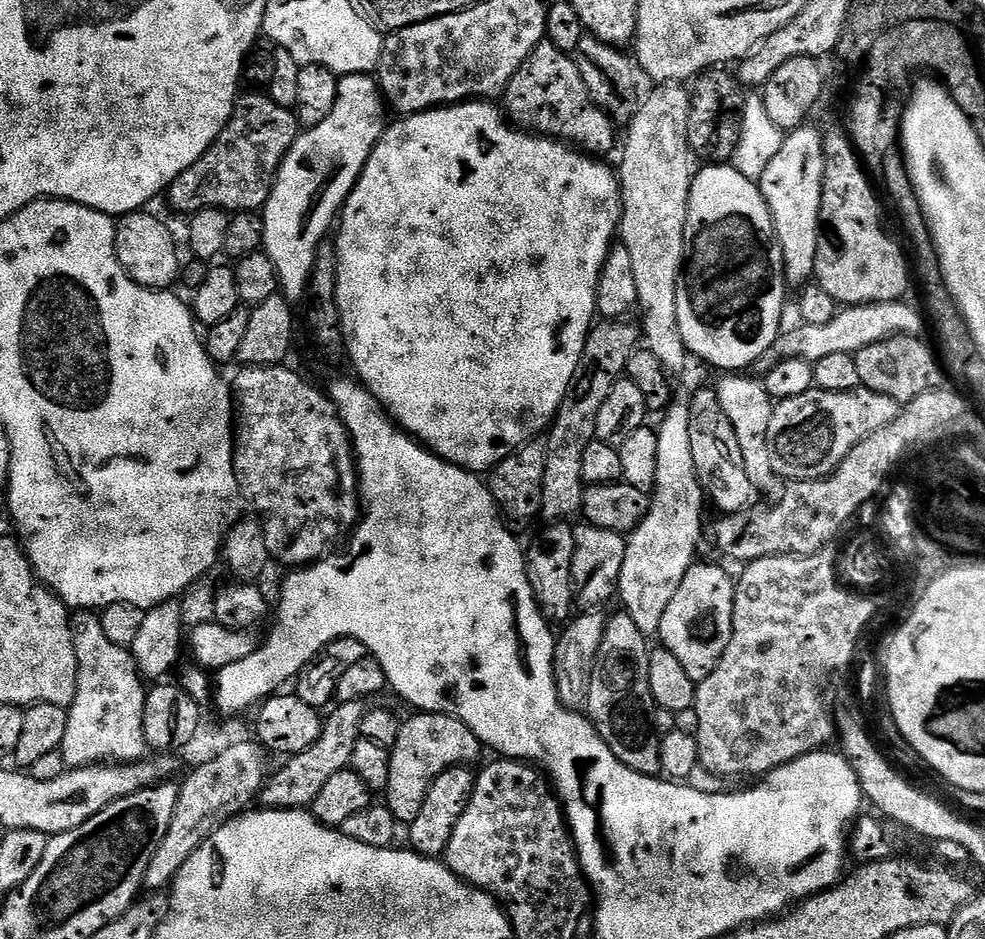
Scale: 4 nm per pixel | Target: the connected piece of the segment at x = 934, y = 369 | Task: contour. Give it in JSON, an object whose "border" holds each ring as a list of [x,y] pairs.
{"border":[[[891,336],[858,350],[854,355],[861,385],[872,392],[886,394],[886,398],[894,398],[901,406],[919,401],[923,392],[931,393],[936,390],[931,388],[938,387],[946,380],[941,361],[933,345],[929,341],[928,344],[920,336]]]}

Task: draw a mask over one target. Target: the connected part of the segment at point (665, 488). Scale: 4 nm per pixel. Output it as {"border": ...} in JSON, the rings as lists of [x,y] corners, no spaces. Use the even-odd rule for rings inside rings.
{"border":[[[672,402],[663,413],[664,421],[658,424],[658,468],[656,484],[650,493],[648,513],[643,522],[627,537],[626,560],[622,562],[622,574],[618,589],[618,600],[621,600],[623,611],[634,618],[634,626],[642,630],[642,634],[652,638],[662,626],[662,614],[666,614],[666,606],[670,606],[670,598],[682,586],[682,578],[686,578],[697,559],[696,547],[700,544],[700,526],[704,522],[704,504],[706,497],[696,477],[694,456],[690,454],[690,414],[687,403]]]}

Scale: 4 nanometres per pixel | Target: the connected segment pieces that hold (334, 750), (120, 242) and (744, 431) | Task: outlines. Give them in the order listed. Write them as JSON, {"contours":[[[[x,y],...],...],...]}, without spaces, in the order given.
{"contours":[[[[363,700],[337,703],[321,723],[318,742],[314,742],[314,746],[302,750],[296,756],[287,757],[283,761],[284,765],[267,777],[264,787],[260,790],[259,803],[262,802],[264,808],[281,808],[287,812],[311,809],[318,794],[325,788],[326,781],[333,774],[338,774],[338,770],[351,765],[354,746],[357,740],[361,739],[360,723],[365,711],[366,704]]],[[[148,210],[129,212],[116,220],[116,257],[126,274],[143,288],[168,290],[177,283],[182,259],[172,232]]],[[[724,374],[714,384],[718,398],[718,406],[722,406],[722,414],[734,426],[734,438],[738,438],[738,450],[742,450],[742,466],[746,470],[746,478],[750,478],[753,489],[768,488],[772,480],[777,479],[776,471],[770,466],[770,446],[766,446],[766,434],[770,430],[770,418],[774,401],[772,395],[764,389],[763,383],[752,374]]]]}

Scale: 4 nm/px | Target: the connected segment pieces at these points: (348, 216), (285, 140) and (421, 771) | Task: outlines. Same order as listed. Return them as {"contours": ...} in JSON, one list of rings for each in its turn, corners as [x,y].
{"contours":[[[[461,102],[449,104],[439,108],[431,109],[427,112],[420,112],[417,116],[406,116],[397,119],[397,124],[389,123],[385,127],[382,138],[374,146],[362,174],[356,179],[356,185],[352,188],[352,193],[344,201],[342,211],[338,216],[338,228],[340,233],[334,236],[336,246],[336,305],[340,311],[340,331],[344,333],[344,343],[346,345],[346,356],[352,359],[352,368],[357,372],[359,383],[363,384],[372,393],[373,400],[392,418],[393,421],[409,436],[420,441],[428,451],[436,456],[442,457],[446,462],[450,462],[459,468],[465,468],[467,472],[477,474],[487,473],[495,464],[502,462],[514,450],[518,450],[522,445],[535,441],[536,436],[545,431],[551,425],[552,419],[556,416],[558,406],[568,396],[568,387],[572,385],[574,374],[578,370],[578,362],[582,358],[582,350],[586,346],[586,338],[594,327],[597,319],[596,291],[598,290],[598,278],[602,266],[608,257],[608,251],[618,236],[620,227],[620,182],[615,171],[612,172],[599,159],[569,146],[555,138],[541,136],[539,134],[529,134],[515,126],[506,119],[505,113],[499,107],[496,108],[492,102]]],[[[267,94],[252,95],[256,96],[241,95],[237,99],[230,122],[226,122],[210,150],[168,187],[166,199],[174,211],[191,214],[204,208],[222,208],[235,214],[263,209],[276,181],[276,171],[302,129],[293,109],[278,106]]],[[[417,711],[412,715],[416,716],[410,717],[409,720],[405,719],[401,723],[398,742],[394,742],[390,750],[390,782],[386,793],[386,807],[392,811],[396,821],[404,826],[412,824],[414,818],[418,818],[418,810],[422,810],[422,802],[428,793],[428,787],[432,785],[434,778],[438,778],[438,774],[451,768],[475,765],[475,760],[479,758],[480,752],[482,753],[480,739],[476,737],[474,730],[470,730],[470,726],[466,726],[466,722],[441,712]]]]}

